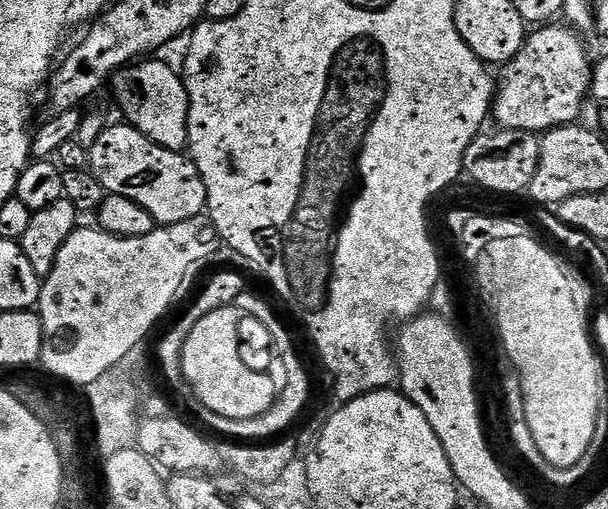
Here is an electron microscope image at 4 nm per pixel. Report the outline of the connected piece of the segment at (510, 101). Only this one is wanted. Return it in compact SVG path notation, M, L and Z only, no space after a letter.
M556 23L540 27L536 34L525 40L520 54L503 66L504 78L499 78L498 92L494 97L494 117L505 126L505 130L525 129L537 135L555 129L557 125L570 125L577 120L580 108L584 105L584 96L588 93L588 84L592 81L592 69L588 66L588 57L584 54L584 45L575 37L571 28L559 29Z

